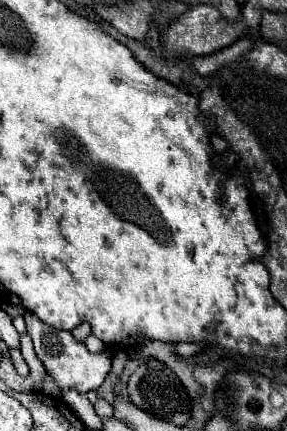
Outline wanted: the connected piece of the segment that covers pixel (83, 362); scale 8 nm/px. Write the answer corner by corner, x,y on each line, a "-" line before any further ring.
25,313
23,317
25,317
27,333
33,339
37,357
43,361
45,371
57,381
61,391
73,387
79,393
87,393
87,391
93,391
93,389
101,387
103,379
107,377
107,373
111,369
111,359
113,359
111,351
103,349
101,353
89,353
85,343
77,341
69,331
57,331
57,329
49,327
43,321
39,321
33,313

